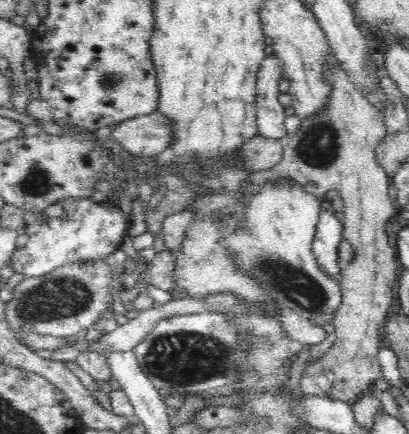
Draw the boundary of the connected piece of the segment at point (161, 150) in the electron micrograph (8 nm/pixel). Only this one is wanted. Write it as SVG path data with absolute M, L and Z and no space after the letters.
M154 111L153 113L134 117L126 121L120 121L111 131L110 138L113 143L120 144L120 146L129 154L136 154L139 156L165 156L167 154L171 136L173 135L173 126L171 120Z

